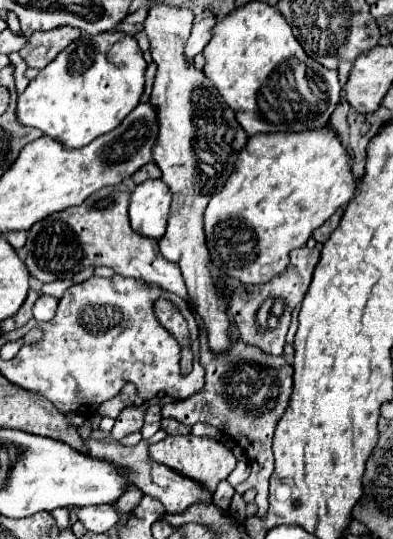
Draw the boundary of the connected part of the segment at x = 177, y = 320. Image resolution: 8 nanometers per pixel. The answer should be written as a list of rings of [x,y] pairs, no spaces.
[[[157,299],[155,301],[155,317],[180,344],[180,367],[182,374],[185,374],[186,371],[188,372],[192,368],[193,354],[190,349],[189,329],[187,329],[187,323],[185,323],[183,315],[179,313],[179,309],[171,301]]]

